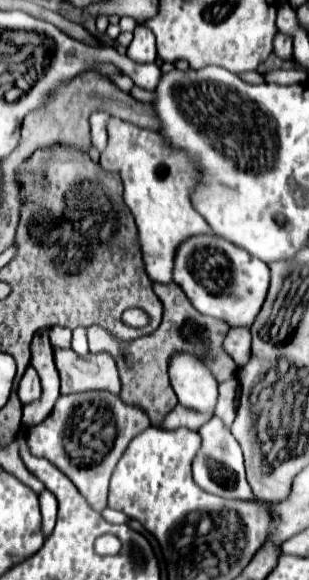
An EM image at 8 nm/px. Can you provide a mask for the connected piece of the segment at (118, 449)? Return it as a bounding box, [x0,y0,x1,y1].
[27,391,149,511]

